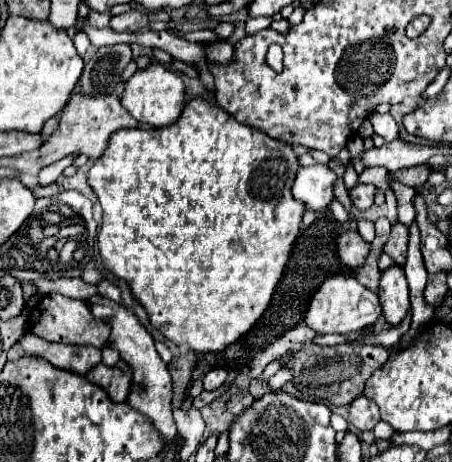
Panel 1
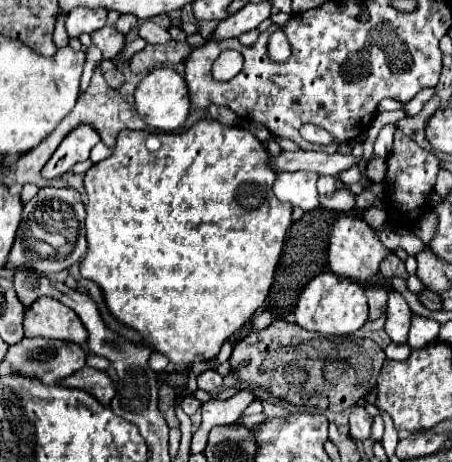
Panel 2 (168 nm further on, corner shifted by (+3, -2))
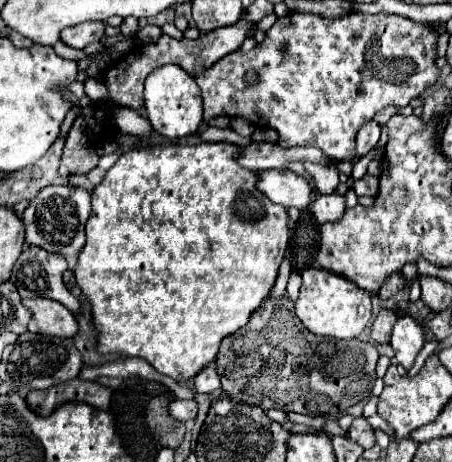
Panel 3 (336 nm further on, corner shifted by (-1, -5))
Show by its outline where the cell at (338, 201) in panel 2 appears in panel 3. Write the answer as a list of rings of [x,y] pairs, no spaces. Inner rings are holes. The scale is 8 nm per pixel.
[[[319,194],[311,206],[311,214],[319,224],[339,220],[345,212],[345,198],[337,194]]]

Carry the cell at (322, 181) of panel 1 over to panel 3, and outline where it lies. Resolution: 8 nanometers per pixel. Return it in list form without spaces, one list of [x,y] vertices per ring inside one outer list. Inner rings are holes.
[[[273,168],[257,174],[257,190],[263,192],[271,202],[281,204],[285,208],[305,208],[313,202],[311,188],[303,176],[287,168]]]

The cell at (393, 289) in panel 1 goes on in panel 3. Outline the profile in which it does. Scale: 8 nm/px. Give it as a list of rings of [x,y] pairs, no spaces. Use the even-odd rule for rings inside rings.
[[[405,316],[399,318],[393,336],[391,336],[391,346],[395,350],[395,362],[401,364],[405,370],[409,370],[425,346],[425,336],[423,336],[423,326],[417,324],[413,318]]]

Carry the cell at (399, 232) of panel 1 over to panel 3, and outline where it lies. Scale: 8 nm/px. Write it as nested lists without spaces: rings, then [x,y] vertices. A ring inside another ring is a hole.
[[[393,274],[393,276],[389,276],[389,280],[383,284],[383,288],[381,288],[381,292],[379,292],[379,298],[381,300],[387,300],[387,298],[391,298],[391,296],[395,296],[399,290],[403,290],[405,288],[405,278],[401,276],[401,274]]]

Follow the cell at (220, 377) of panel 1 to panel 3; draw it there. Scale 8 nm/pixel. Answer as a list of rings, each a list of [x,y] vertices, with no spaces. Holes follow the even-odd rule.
[[[211,362],[209,366],[205,366],[195,378],[193,378],[193,382],[195,382],[195,390],[197,392],[215,392],[215,390],[219,390],[221,388],[221,382],[219,382],[219,376],[217,376],[217,368],[215,368],[215,364]]]

